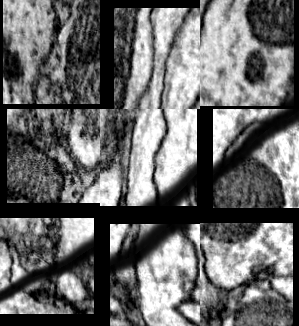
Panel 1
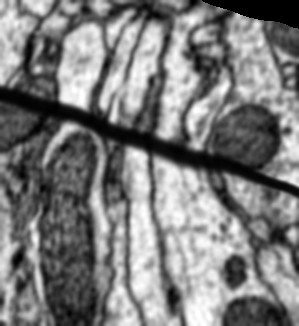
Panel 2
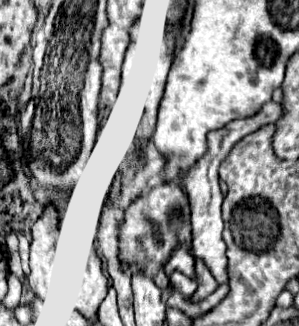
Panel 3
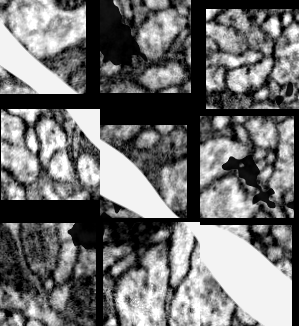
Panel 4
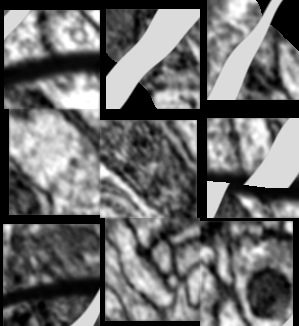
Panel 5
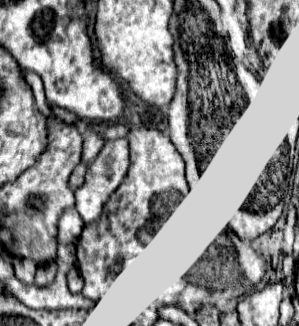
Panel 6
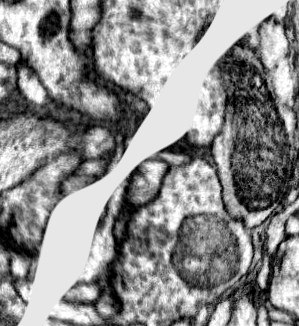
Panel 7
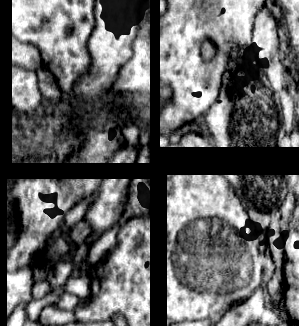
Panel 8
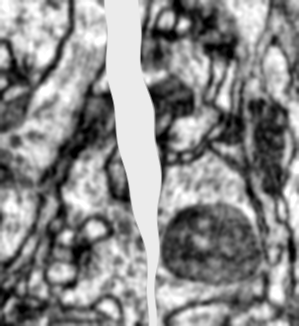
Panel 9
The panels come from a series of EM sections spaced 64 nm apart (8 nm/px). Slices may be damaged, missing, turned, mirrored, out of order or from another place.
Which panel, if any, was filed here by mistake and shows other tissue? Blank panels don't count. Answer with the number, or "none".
4

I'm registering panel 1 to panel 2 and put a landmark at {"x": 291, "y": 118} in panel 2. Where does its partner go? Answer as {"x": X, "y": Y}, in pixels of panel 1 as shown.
{"x": 267, "y": 237}

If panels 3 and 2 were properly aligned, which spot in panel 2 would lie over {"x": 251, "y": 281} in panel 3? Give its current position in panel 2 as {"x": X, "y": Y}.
{"x": 249, "y": 82}

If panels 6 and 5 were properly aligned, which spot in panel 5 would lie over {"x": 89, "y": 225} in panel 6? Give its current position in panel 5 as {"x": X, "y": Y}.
{"x": 224, "y": 312}

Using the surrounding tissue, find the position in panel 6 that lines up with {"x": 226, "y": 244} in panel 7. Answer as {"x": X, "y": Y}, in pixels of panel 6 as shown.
{"x": 235, "y": 253}

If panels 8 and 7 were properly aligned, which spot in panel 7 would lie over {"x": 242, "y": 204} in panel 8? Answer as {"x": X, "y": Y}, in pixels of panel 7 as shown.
{"x": 241, "y": 202}

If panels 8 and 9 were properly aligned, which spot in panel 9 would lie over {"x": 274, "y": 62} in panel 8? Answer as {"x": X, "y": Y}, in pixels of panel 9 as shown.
{"x": 283, "y": 77}

